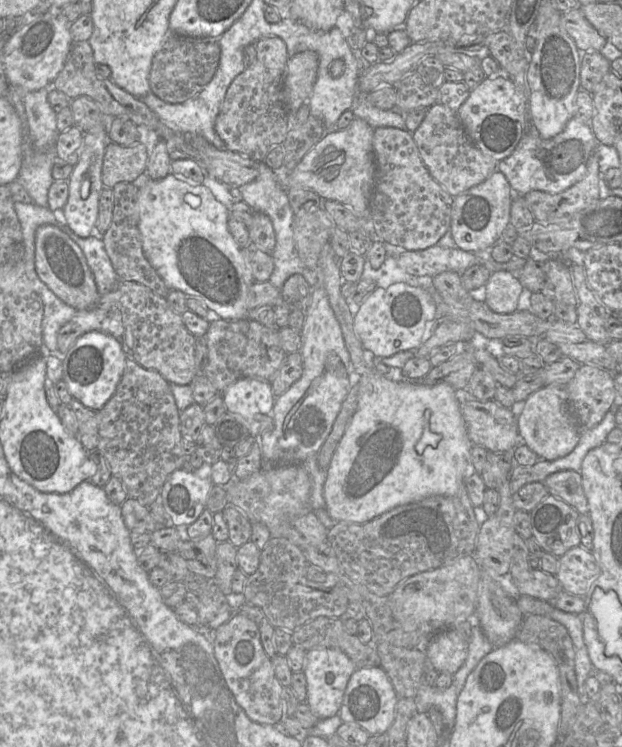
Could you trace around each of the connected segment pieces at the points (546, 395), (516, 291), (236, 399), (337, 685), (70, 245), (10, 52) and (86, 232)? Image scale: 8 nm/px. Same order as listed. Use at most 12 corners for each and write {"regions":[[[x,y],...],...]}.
{"regions":[[[564,386],[525,400],[518,432],[539,459],[568,455],[581,427]],[[508,271],[493,272],[484,302],[498,314],[517,311],[523,286]],[[244,377],[221,392],[227,411],[261,436],[272,424],[269,381]],[[339,649],[307,651],[306,703],[319,720],[339,715],[356,669]],[[60,227],[35,233],[35,269],[63,302],[95,306],[97,285]],[[58,10],[3,47],[8,83],[52,87],[73,44]],[[104,125],[84,133],[68,179],[63,213],[79,236],[90,236],[111,142]]]}

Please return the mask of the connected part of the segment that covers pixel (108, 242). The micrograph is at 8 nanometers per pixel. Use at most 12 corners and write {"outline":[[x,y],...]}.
{"outline":[[119,182],[103,243],[118,279],[166,298],[138,228],[139,189]]}

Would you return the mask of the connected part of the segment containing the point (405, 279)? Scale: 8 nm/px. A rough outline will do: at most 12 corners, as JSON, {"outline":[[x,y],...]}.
{"outline":[[386,256],[379,269],[365,258],[361,279],[377,287],[395,283],[435,290],[431,276],[414,276]]}

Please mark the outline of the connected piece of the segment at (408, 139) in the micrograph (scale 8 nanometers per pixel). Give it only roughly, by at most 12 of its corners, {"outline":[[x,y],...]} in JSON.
{"outline":[[373,132],[369,216],[382,242],[437,245],[453,198],[412,133]]}

